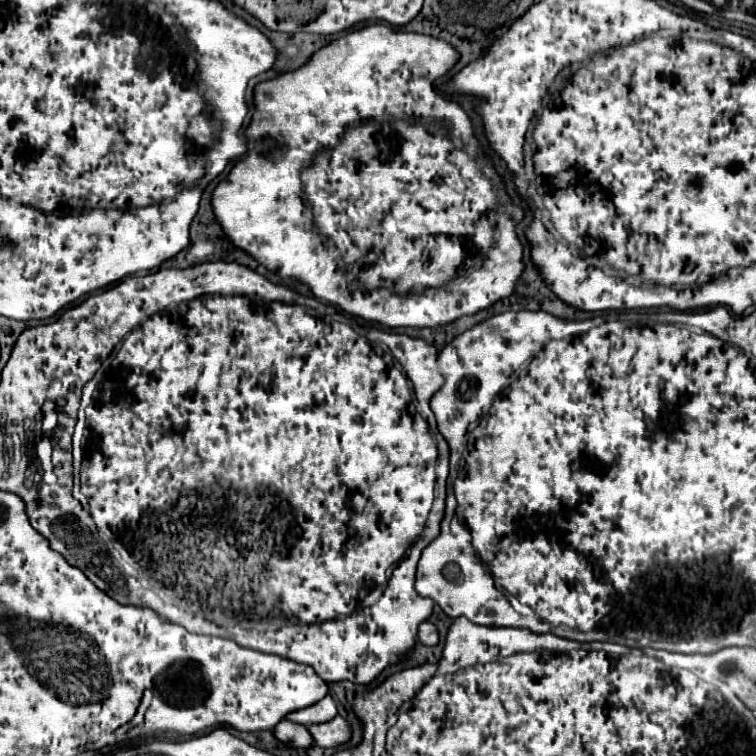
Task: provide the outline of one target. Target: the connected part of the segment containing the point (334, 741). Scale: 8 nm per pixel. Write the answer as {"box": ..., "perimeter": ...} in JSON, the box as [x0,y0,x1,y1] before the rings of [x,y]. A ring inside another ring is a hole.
{"box":[309,715,351,747],"perimeter":[[[341,715],[327,723],[311,725],[309,733],[313,735],[313,741],[319,747],[339,747],[351,739],[351,727]]]}

